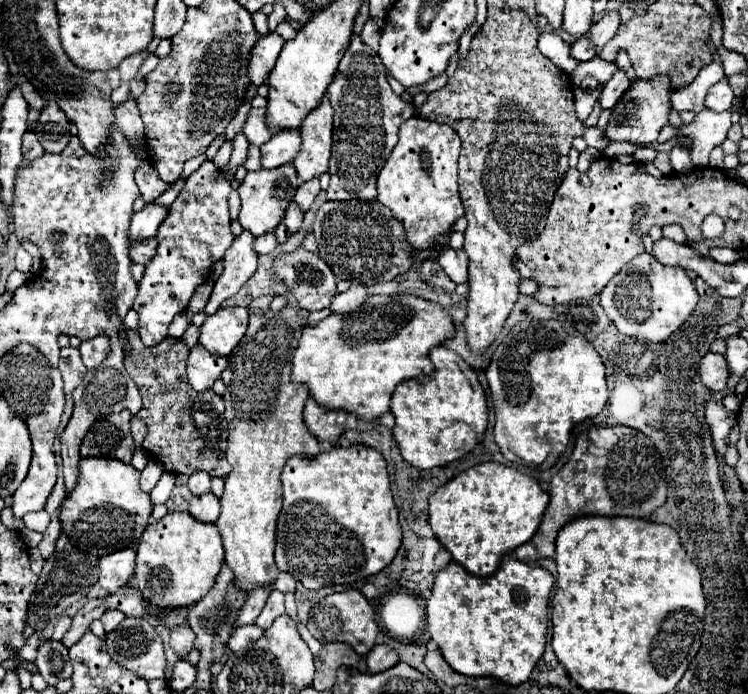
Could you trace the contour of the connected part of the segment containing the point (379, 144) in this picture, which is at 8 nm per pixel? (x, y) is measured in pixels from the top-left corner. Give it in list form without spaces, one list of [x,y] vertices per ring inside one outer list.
[[[359,35],[351,37],[327,95],[333,107],[333,147],[329,161],[331,185],[327,189],[327,199],[373,199],[377,197],[377,175],[399,141],[397,131],[403,121],[415,115],[415,109],[393,93],[385,79],[385,67],[379,55],[373,53]]]

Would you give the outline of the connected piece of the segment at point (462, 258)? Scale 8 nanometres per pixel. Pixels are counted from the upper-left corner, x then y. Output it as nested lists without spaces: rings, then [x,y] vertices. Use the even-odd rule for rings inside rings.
[[[445,249],[439,257],[437,263],[441,269],[455,281],[455,283],[467,283],[467,267],[469,259],[465,249]]]

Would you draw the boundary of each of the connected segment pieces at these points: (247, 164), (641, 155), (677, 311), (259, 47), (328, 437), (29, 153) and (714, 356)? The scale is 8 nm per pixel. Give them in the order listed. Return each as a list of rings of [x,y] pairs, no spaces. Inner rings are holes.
[[[249,147],[247,149],[247,157],[245,161],[241,163],[247,171],[259,171],[261,169],[261,155],[259,155],[259,147]]]
[[[636,146],[635,153],[633,154],[636,162],[644,165],[651,164],[656,157],[657,152],[651,147]]]
[[[649,253],[635,257],[629,263],[629,271],[621,271],[599,293],[601,307],[623,335],[653,343],[661,343],[679,329],[679,325],[683,325],[683,321],[693,313],[697,301],[697,289],[685,269],[661,265]]]
[[[277,33],[263,35],[261,41],[255,43],[255,51],[251,53],[251,59],[249,59],[249,77],[253,85],[259,87],[267,81],[267,75],[271,73],[283,43],[285,41]]]
[[[309,397],[307,403],[305,403],[303,417],[305,417],[307,427],[311,429],[311,433],[319,441],[335,443],[339,439],[339,435],[343,433],[343,429],[345,429],[347,411],[343,411],[343,409],[325,409],[313,397]]]
[[[27,131],[27,133],[23,135],[23,157],[25,157],[27,161],[31,161],[31,159],[37,159],[37,157],[41,157],[41,155],[43,155],[43,147],[39,145],[37,135],[35,135],[33,131]]]
[[[707,353],[701,361],[699,367],[701,379],[703,383],[711,389],[711,391],[723,391],[727,387],[727,379],[729,379],[729,367],[723,355],[719,353]]]

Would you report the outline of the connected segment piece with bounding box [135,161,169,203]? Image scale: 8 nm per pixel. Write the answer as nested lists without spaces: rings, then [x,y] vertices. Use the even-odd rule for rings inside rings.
[[[147,161],[135,169],[135,181],[139,185],[139,191],[145,203],[153,203],[169,187],[165,181],[159,179],[159,175],[155,173],[155,167]]]

